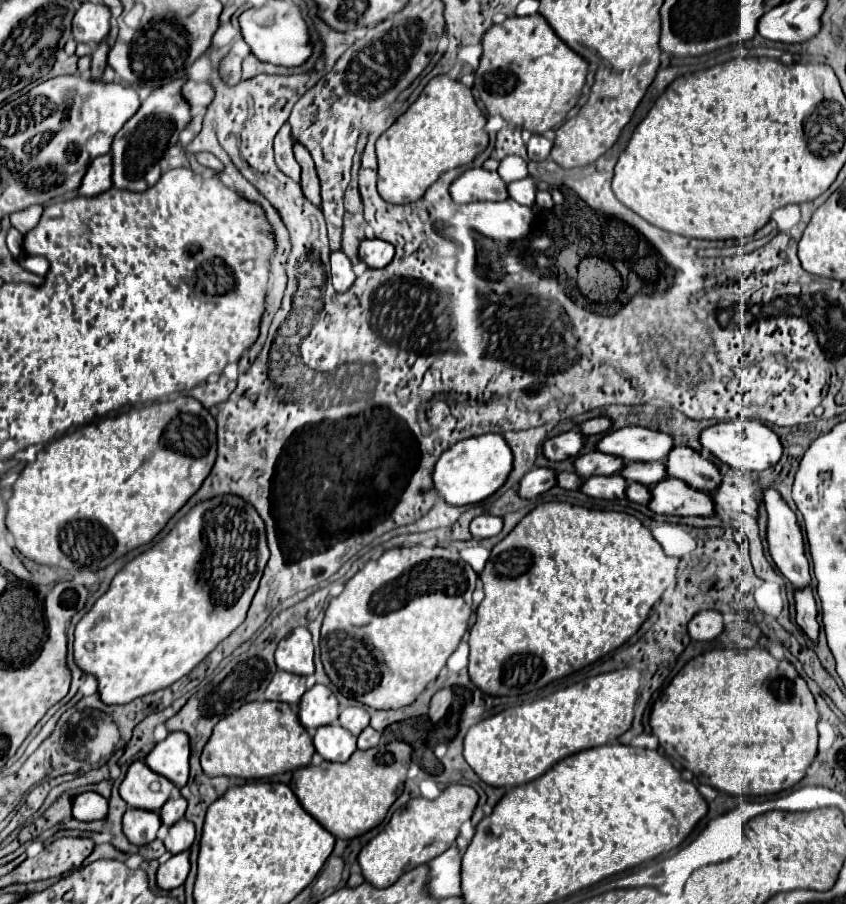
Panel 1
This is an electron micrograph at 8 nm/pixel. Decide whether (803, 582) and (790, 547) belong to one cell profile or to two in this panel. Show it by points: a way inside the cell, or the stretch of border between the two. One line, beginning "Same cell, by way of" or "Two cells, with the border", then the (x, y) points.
Same cell, by way of (804, 572)

